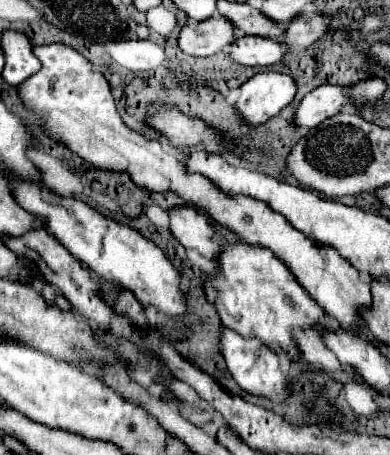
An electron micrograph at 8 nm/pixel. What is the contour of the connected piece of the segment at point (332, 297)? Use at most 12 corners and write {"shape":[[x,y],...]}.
{"shape":[[65,44],[19,86],[45,128],[97,168],[173,190],[269,248],[343,330],[369,282],[259,200],[227,200],[127,128],[105,76]]}

